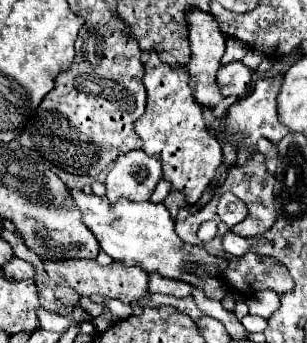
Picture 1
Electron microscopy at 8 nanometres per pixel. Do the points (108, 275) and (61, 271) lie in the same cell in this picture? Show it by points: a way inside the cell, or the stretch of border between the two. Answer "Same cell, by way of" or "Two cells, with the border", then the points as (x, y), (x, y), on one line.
Same cell, by way of (85, 268)

